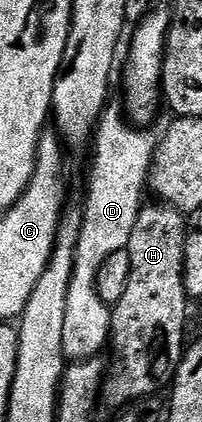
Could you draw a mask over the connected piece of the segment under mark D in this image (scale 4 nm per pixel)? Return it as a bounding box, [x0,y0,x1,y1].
[63,101,159,361]

